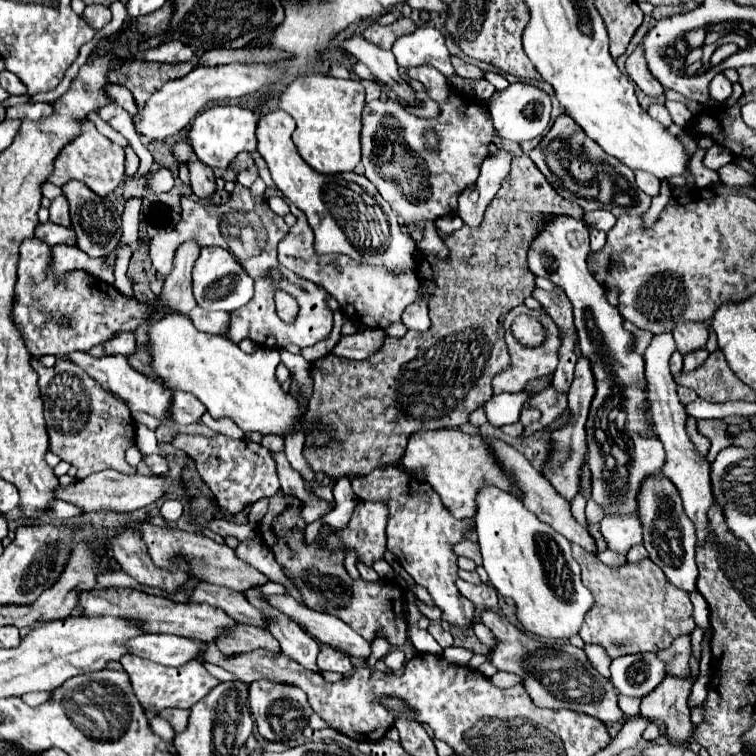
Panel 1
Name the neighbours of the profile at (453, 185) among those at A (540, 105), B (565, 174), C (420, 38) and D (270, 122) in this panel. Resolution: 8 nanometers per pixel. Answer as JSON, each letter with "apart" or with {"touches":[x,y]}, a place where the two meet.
{"A":{"touches":[491,119]},"B":"apart","C":{"touches":[430,65]},"D":{"touches":[380,194]}}

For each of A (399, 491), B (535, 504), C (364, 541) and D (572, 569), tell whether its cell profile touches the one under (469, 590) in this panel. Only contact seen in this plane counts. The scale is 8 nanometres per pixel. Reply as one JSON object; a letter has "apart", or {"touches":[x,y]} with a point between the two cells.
{"A":{"touches":[463,595]},"B":"apart","C":"apart","D":{"touches":[493,587]}}

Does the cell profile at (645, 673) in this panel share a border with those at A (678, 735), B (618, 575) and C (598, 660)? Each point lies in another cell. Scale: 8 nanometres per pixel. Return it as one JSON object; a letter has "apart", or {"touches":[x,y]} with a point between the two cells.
{"A":{"touches":[654,688]},"B":{"touches":[634,653]},"C":{"touches":[609,669]}}

